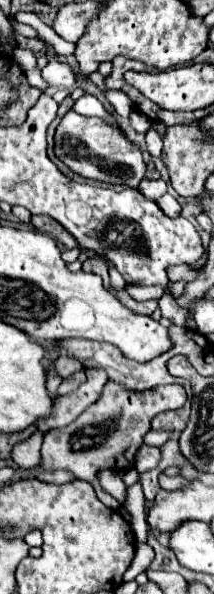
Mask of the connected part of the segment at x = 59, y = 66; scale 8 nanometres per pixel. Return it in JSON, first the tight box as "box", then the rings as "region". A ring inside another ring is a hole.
{"box":[41,56,75,90],"region":[[[49,56],[49,64],[41,70],[43,80],[51,86],[51,88],[65,88],[65,90],[73,90],[75,88],[75,76],[71,72],[71,68],[57,60],[55,56]]]}

